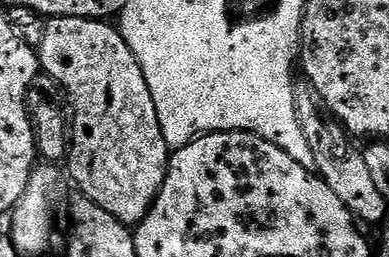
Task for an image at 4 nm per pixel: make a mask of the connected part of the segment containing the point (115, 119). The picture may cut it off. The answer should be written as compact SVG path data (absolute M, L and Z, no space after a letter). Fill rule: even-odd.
M55 16L45 21L46 29L42 32L42 41L36 44L38 53L38 62L43 73L46 72L54 80L59 80L66 87L66 92L70 95L70 104L74 107L74 116L72 112L72 123L68 128L68 165L70 164L70 172L68 168L68 176L78 183L77 191L81 195L86 196L92 202L96 202L96 206L100 206L104 210L108 210L108 214L112 214L112 218L116 218L121 224L127 226L137 226L142 223L150 212L155 198L160 194L160 190L166 181L166 171L170 165L170 157L172 150L164 142L164 134L160 130L160 118L156 118L156 102L152 102L152 90L148 90L148 82L144 78L144 70L140 70L140 62L136 62L136 54L132 54L132 50L128 46L128 42L124 42L121 31L117 27L114 28L113 23L106 20L89 20L88 18L72 18L71 16Z

